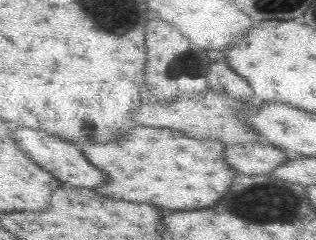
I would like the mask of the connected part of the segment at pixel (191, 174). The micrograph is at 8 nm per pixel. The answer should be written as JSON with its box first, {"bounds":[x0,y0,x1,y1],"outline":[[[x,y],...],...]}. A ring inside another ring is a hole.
{"bounds":[76,126,238,211],"outline":[[[133,126],[132,131],[110,143],[76,144],[76,147],[108,175],[108,181],[96,187],[98,195],[146,195],[146,197],[104,197],[140,201],[174,211],[192,211],[212,207],[238,174],[224,160],[226,144],[210,139],[192,139],[189,135],[168,128]]]}

